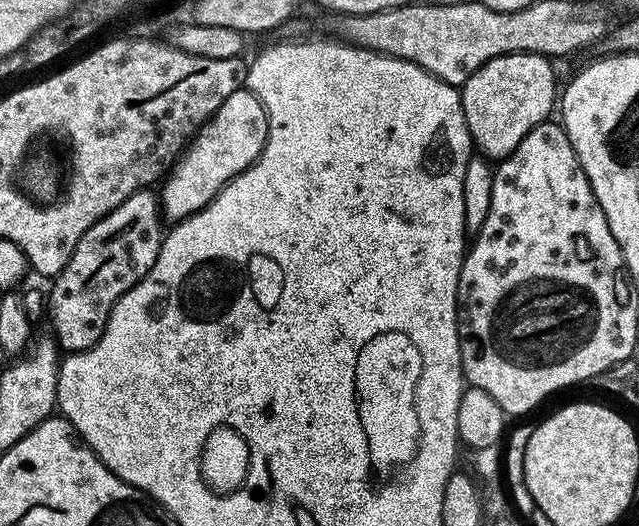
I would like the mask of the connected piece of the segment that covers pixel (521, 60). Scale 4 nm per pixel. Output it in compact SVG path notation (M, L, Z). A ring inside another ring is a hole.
M515 52L502 54L498 58L490 58L486 66L474 70L470 78L460 88L460 101L466 118L466 126L472 135L475 151L481 156L487 156L493 162L504 160L534 130L534 126L545 123L548 116L558 104L558 84L556 88L556 72L552 69L553 61L537 52Z

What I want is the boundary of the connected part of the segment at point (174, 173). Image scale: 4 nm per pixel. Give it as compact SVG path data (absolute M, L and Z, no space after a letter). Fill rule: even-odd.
M247 87L234 90L199 132L192 137L182 155L163 177L164 189L158 199L163 219L179 222L207 206L238 174L245 172L266 146L268 119L262 102Z

